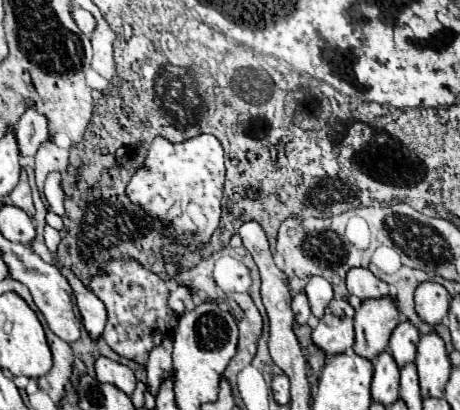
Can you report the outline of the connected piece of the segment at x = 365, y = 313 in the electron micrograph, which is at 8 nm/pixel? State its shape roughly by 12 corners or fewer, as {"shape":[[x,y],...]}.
{"shape":[[368,299],[354,315],[354,353],[374,361],[398,325],[394,299]]}

